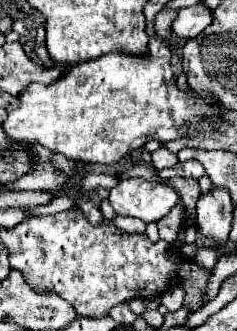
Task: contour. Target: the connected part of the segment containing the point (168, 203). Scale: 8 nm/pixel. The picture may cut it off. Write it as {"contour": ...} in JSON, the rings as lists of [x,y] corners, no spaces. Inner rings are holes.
{"contour":[[[126,178],[110,190],[108,200],[116,214],[140,218],[142,222],[158,222],[158,218],[164,218],[174,208],[178,194],[162,182]]]}

